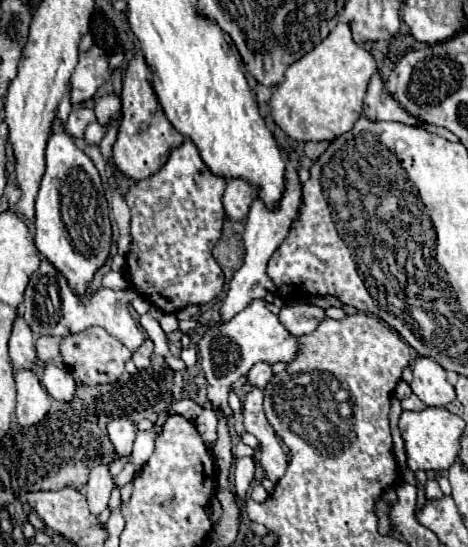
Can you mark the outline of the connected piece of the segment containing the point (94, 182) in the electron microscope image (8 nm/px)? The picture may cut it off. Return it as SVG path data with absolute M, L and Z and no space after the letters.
M58 118L52 124L52 134L50 134L48 146L46 146L46 172L44 172L44 178L42 178L38 196L36 196L34 230L36 230L36 248L40 250L40 254L44 258L48 258L68 278L70 286L78 294L84 294L94 272L108 258L112 228L110 228L110 220L108 220L108 206L106 206L98 170L92 164L92 160L76 146L72 134L66 130L64 122Z

